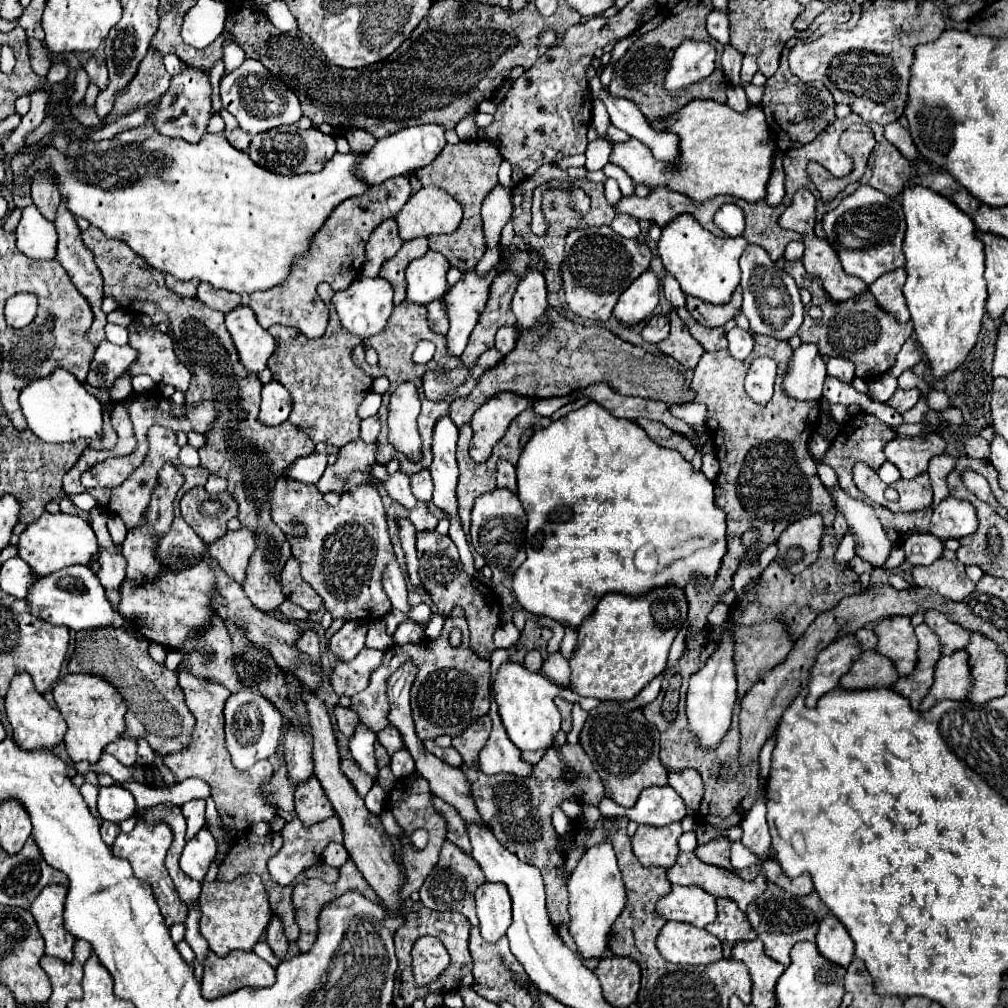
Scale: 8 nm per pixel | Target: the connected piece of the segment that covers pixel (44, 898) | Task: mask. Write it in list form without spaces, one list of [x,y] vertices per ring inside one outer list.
[[[48,885],[32,903],[30,913],[36,919],[36,925],[46,941],[46,955],[58,957],[62,961],[72,959],[72,945],[76,937],[64,927],[64,903],[67,888],[61,885]]]

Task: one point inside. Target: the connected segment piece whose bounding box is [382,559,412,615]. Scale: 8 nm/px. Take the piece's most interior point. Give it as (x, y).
(394, 583)

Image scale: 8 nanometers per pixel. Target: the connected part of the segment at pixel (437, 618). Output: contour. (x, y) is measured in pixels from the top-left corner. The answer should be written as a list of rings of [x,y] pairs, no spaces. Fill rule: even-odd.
[[[433,613],[431,615],[428,626],[425,628],[425,636],[427,639],[435,639],[439,636],[444,625],[444,618],[437,614]]]

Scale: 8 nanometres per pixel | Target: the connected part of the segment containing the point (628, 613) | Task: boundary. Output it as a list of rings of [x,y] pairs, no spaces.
[[[670,585],[664,591],[652,591],[646,597],[626,597],[620,593],[604,595],[596,611],[578,627],[578,649],[570,657],[570,689],[580,697],[594,697],[598,701],[632,701],[644,685],[666,669],[666,659],[676,633],[684,625],[688,601],[680,585]]]

